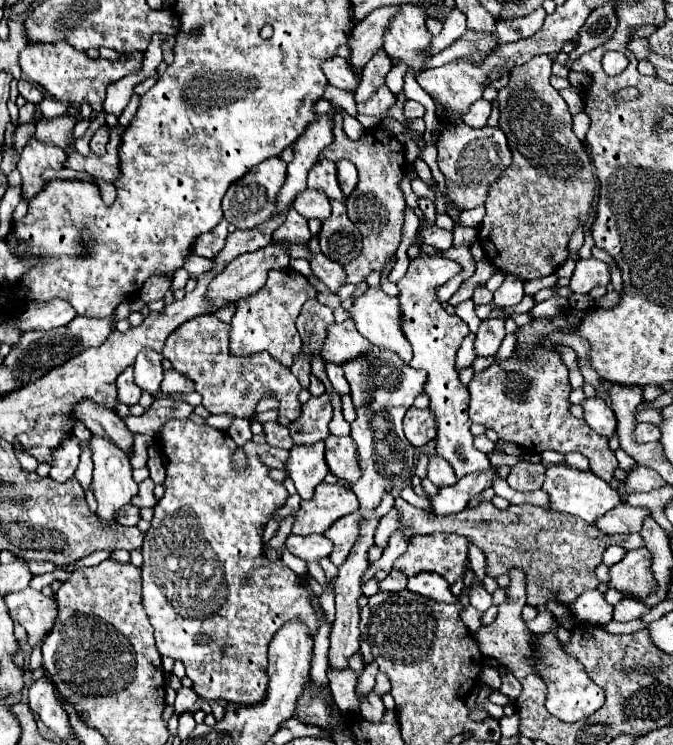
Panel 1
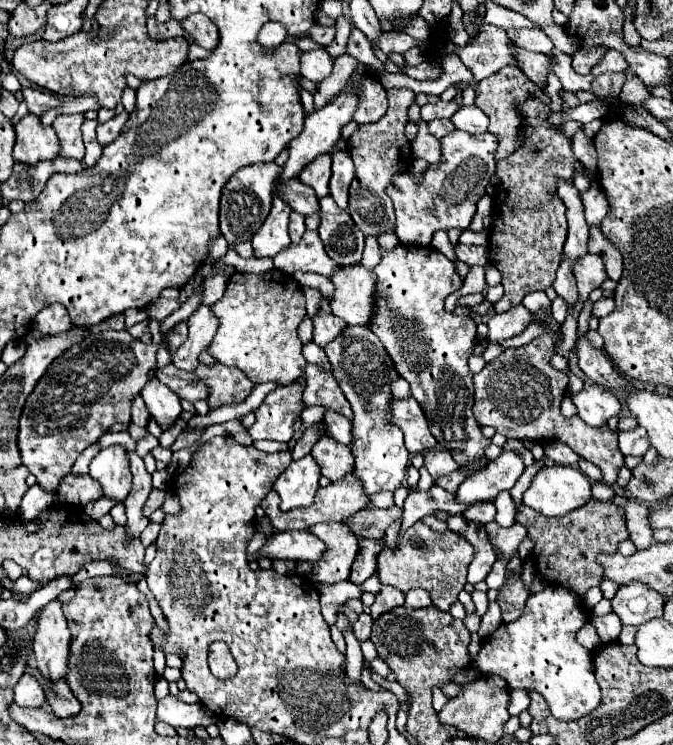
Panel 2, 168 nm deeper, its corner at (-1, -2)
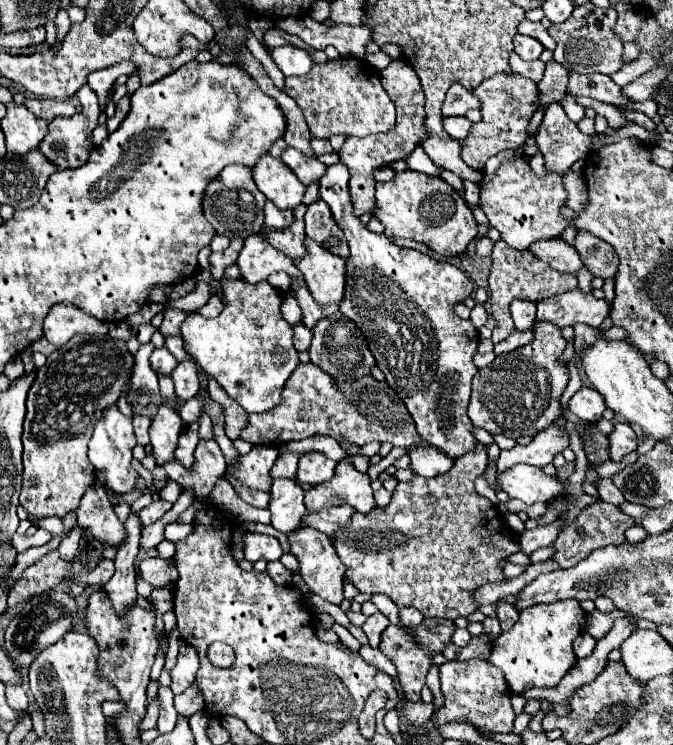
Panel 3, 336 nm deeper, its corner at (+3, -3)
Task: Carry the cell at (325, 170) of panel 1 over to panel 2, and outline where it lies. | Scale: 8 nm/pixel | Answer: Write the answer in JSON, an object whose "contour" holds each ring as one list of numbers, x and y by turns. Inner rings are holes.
{"contour":[[323,154,321,158,315,158,305,170,301,170,299,180,307,186,311,186,319,198,329,196,329,180,331,180,331,156]]}

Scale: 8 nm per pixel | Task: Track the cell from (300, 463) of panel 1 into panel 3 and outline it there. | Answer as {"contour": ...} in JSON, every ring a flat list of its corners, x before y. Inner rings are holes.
{"contour":[[275,479,271,489,269,511,271,511,271,525,277,531,289,535,301,529,303,515,307,511,303,505,303,489,293,479]]}

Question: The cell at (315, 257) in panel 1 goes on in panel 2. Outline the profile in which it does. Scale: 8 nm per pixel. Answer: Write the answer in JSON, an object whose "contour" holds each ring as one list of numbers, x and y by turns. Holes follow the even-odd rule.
{"contour":[[311,230,305,232,305,238,301,238,299,246,293,244,287,246,273,258,273,262,275,268,285,274,293,274,301,270,301,272,315,272,331,278,339,270,339,266,327,256,319,234]]}

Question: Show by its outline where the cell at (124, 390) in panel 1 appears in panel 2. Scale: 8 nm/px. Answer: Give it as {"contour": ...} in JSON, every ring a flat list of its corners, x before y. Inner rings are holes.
{"contour":[[135,396,131,402,131,422,145,428,147,420,149,420,149,410,147,410,145,402,141,400,141,396]]}

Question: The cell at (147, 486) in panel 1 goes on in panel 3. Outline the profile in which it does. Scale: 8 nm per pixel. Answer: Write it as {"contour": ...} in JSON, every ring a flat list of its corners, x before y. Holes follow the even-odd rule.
{"contour":[[163,499,153,501,149,507,145,507,145,509,141,511,141,521,143,521,143,525,151,525,151,523,159,521,171,507,173,507,173,505,171,505,169,501,163,501]]}

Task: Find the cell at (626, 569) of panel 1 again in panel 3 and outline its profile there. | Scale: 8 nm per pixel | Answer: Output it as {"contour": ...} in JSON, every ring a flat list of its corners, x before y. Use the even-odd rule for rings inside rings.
{"contour":[[599,479,599,481,595,483,595,487,597,487,597,491,599,491,601,499,603,499,603,501,607,501,607,503,619,505,619,503,623,503,623,501,625,501,625,497,621,495,621,491,617,491,617,487,613,485,613,481,611,481,611,479]]}

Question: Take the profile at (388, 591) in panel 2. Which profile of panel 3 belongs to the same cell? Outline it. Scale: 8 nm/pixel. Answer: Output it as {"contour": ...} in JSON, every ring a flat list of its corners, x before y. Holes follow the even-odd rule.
{"contour":[[381,613,371,615,371,617,367,619,367,623,363,625,363,631,367,633,367,637,369,637,369,645,371,645,373,649,377,649,377,647,379,647,381,633,385,631,385,627,387,627,387,625,389,625,389,621,387,621,387,617,385,617,385,615,381,615]]}

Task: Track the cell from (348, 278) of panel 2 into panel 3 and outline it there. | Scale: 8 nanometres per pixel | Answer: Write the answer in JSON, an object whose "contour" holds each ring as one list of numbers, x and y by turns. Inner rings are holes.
{"contour":[[305,239,305,255,299,259,293,259,293,265,303,273,305,285,309,289,309,293,313,295,313,299,321,305,327,303,341,303,341,295,345,293,345,259,337,257,329,251,325,251,319,243,315,243,313,239]]}

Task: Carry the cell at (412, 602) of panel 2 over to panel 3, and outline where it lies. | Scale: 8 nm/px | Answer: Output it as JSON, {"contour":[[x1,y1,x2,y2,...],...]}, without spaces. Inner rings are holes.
{"contour":[[401,607,399,609,399,617,401,617,403,625,409,627,409,629,417,629,423,623,423,615,413,607]]}

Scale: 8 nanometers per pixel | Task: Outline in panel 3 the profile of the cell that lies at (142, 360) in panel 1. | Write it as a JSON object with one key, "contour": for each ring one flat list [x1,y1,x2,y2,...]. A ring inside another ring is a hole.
{"contour":[[161,405,149,431,157,465,163,465,175,459,175,449,177,449,177,439,181,435,181,427,183,427,181,417,173,409]]}

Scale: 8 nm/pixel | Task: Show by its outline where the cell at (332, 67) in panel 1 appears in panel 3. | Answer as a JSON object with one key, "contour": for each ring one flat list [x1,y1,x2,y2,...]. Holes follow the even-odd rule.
{"contour":[[293,45,275,47,271,51,271,59,283,71,283,75,287,75,287,77,289,75,305,75,313,67,309,53,305,49,297,49]]}

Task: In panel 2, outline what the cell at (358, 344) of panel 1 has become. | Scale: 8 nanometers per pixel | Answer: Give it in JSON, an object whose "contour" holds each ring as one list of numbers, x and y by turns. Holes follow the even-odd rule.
{"contour":[[319,312,313,318,313,342,321,348,325,348,329,342,333,342,335,338,339,338,345,330,347,322,333,316,333,314,323,314]]}

